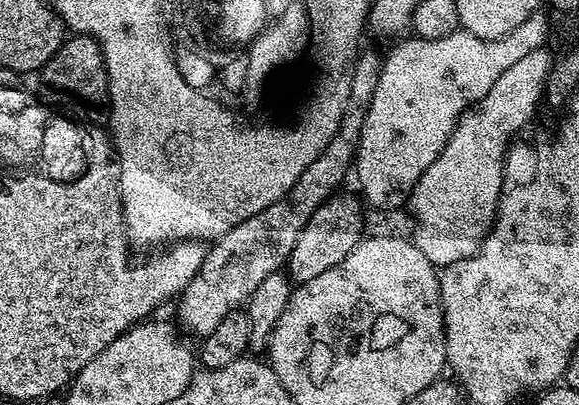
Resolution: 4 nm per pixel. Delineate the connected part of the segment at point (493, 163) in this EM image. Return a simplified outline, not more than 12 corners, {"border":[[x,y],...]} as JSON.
{"border":[[519,58],[409,195],[435,266],[481,249],[555,59]]}

